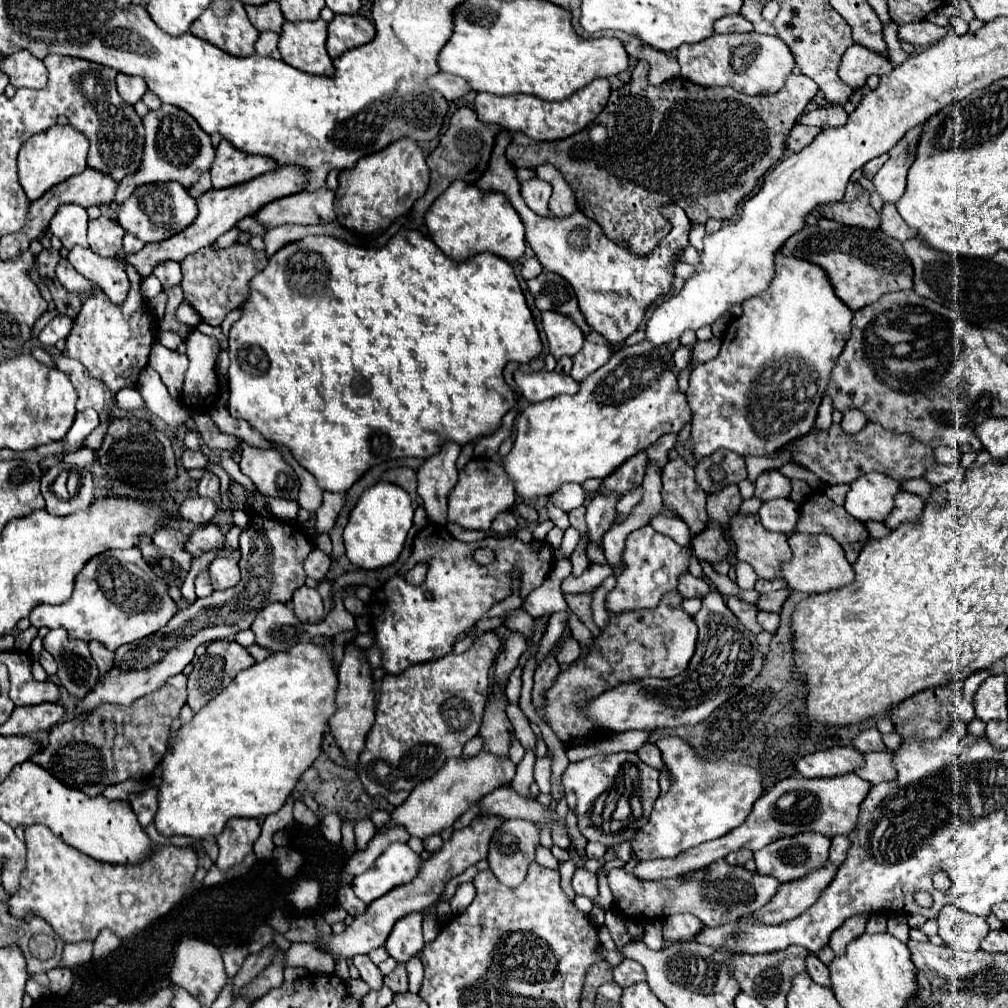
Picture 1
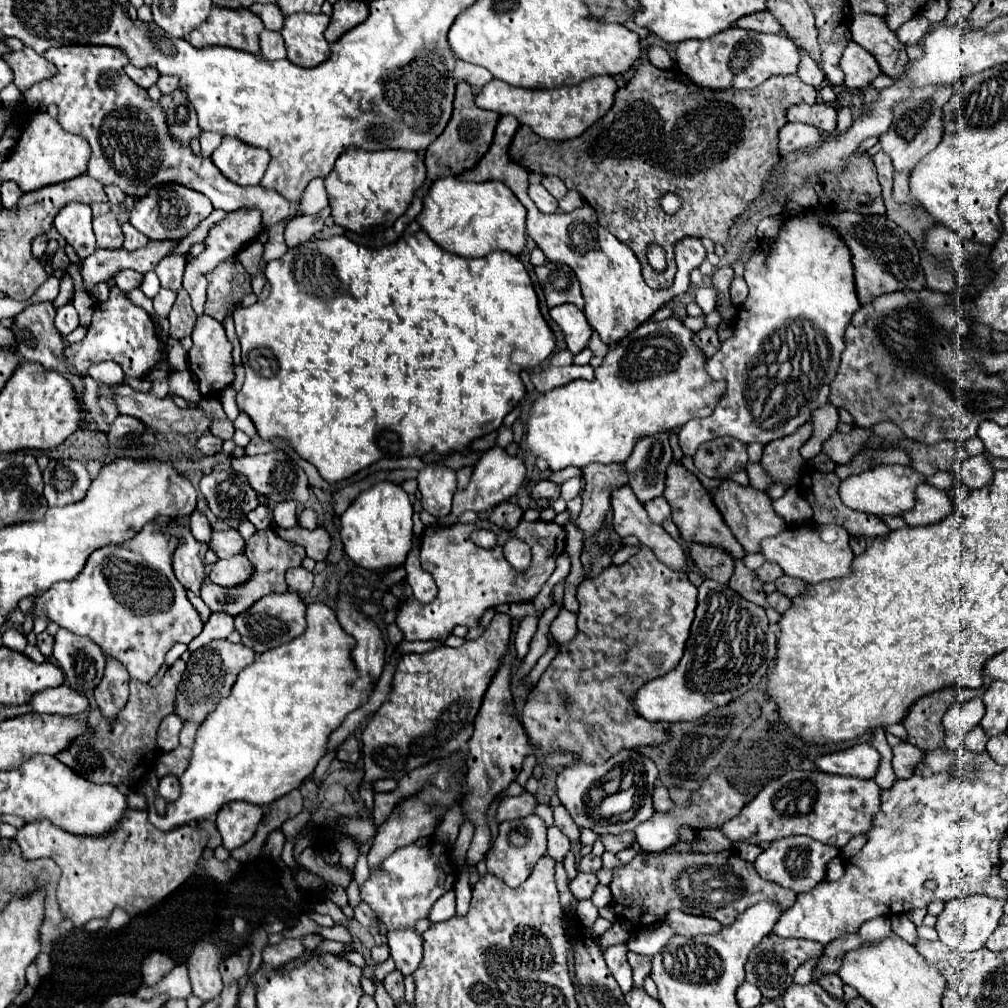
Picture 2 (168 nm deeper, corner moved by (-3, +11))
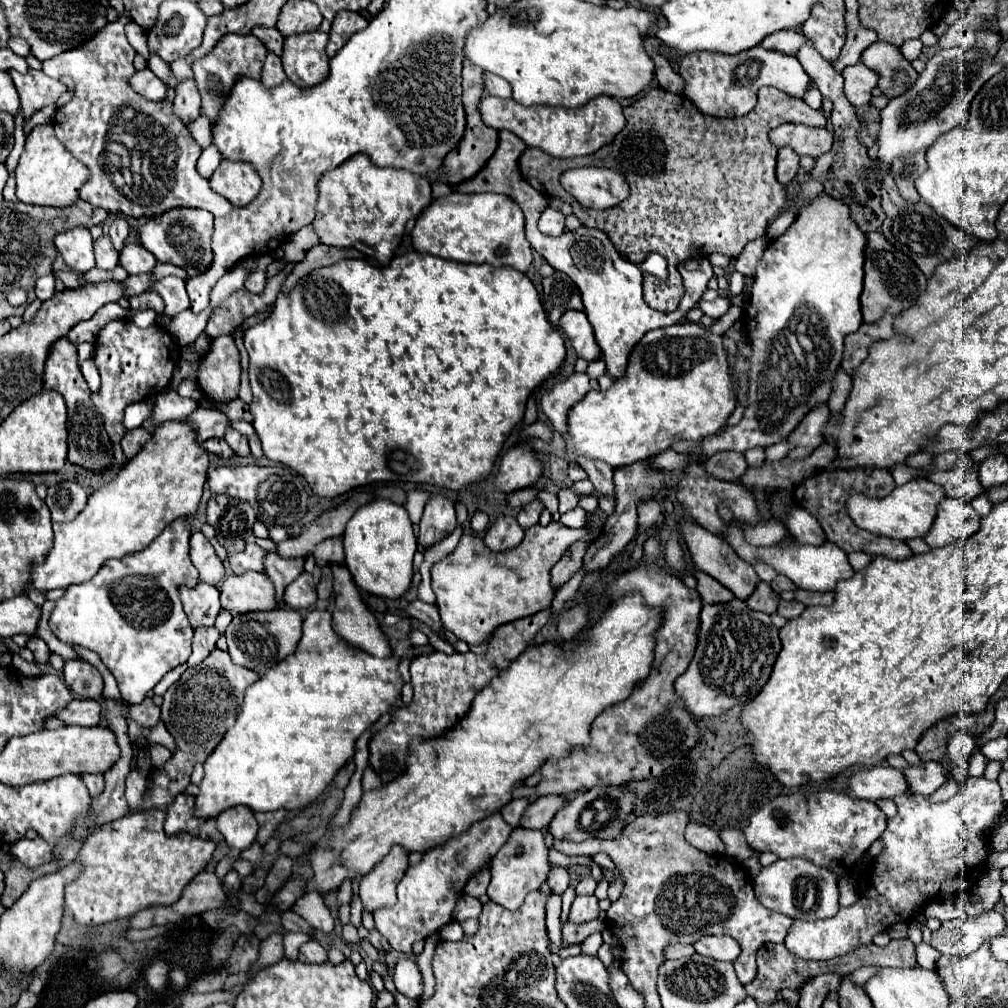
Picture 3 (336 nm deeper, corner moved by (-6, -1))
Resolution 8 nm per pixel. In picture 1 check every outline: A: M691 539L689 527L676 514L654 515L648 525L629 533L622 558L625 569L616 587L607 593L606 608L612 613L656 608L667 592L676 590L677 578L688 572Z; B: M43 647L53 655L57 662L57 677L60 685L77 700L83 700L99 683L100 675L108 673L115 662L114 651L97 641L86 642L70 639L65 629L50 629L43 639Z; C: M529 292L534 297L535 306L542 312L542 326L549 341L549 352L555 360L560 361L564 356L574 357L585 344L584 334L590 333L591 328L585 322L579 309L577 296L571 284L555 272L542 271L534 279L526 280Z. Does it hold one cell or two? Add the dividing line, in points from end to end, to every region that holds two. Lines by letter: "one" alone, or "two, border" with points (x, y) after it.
A: two, border (648, 525), (672, 538), (677, 543), (688, 547)
B: two, border (88, 642), (87, 646), (90, 655), (100, 674)
C: two, border (542, 312), (544, 310), (561, 312), (568, 316), (584, 333)

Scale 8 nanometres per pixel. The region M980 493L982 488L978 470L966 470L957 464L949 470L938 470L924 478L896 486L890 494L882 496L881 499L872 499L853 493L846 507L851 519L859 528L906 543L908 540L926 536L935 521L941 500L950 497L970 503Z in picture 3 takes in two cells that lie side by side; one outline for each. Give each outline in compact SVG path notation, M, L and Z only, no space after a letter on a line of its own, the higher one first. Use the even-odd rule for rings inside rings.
M958 464L949 470L938 470L928 474L931 482L944 488L946 497L970 503L982 493L978 470L966 470Z
M926 476L896 486L890 494L882 496L881 499L853 493L846 507L851 519L859 528L906 543L908 540L926 536L935 521L938 506L944 498L946 498L944 488L931 482L929 476Z

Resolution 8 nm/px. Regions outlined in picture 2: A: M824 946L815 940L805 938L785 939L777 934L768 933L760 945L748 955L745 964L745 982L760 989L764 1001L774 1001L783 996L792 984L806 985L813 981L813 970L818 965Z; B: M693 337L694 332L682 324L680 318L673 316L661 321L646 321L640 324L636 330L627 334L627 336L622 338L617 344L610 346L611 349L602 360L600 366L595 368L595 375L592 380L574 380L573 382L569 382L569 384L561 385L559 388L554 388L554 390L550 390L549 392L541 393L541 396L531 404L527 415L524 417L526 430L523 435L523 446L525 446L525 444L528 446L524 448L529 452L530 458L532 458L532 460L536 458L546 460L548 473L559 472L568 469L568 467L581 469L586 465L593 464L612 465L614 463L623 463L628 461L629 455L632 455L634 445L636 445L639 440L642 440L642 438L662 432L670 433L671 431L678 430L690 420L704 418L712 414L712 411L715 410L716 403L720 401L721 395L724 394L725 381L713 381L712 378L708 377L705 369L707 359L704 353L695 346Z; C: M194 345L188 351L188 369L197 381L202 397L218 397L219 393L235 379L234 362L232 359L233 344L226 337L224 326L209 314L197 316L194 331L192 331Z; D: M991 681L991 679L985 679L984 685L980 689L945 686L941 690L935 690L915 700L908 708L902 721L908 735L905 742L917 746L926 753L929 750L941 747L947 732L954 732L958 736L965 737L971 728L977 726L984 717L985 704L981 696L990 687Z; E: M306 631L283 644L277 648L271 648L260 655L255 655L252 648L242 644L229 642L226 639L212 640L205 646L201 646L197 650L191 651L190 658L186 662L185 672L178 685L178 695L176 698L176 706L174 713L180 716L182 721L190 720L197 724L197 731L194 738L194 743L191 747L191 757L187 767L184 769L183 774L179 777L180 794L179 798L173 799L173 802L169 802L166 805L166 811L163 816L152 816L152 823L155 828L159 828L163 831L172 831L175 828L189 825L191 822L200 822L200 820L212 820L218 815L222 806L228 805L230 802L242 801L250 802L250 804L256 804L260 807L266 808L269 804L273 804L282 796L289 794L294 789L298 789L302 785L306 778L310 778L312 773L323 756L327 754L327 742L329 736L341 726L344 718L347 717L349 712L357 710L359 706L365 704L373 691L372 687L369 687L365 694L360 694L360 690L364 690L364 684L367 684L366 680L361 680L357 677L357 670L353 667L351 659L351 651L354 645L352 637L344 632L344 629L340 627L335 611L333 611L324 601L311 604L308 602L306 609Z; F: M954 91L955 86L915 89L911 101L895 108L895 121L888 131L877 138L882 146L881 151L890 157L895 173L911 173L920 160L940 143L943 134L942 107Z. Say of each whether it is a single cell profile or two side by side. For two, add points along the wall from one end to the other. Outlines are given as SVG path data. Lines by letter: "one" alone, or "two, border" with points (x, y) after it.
A: two, border (819, 957), (816, 955), (809, 957), (801, 964), (791, 977), (793, 983)
B: one
C: one
D: two, border (980, 697), (975, 695), (965, 701), (961, 701), (942, 716), (941, 723), (946, 733)
E: two, border (256, 656), (236, 676), (235, 682), (227, 694), (197, 725)
F: one

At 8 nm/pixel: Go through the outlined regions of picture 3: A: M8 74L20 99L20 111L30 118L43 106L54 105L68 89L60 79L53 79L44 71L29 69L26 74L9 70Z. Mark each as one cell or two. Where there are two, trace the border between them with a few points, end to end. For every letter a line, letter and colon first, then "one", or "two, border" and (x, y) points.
A: one

